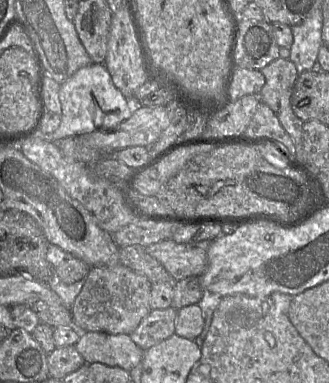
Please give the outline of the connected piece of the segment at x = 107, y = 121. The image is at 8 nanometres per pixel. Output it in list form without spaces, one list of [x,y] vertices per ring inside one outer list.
[[[99,63],[79,69],[66,82],[62,83],[59,99],[62,107],[60,126],[49,135],[39,132],[37,137],[56,142],[66,137],[88,134],[98,129],[114,128],[143,107],[141,102],[130,106],[129,100],[114,85],[105,64]]]

